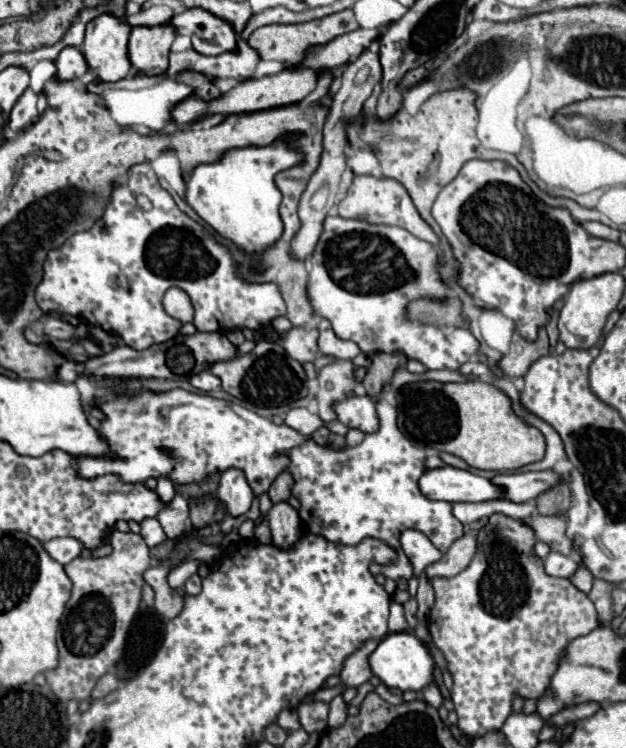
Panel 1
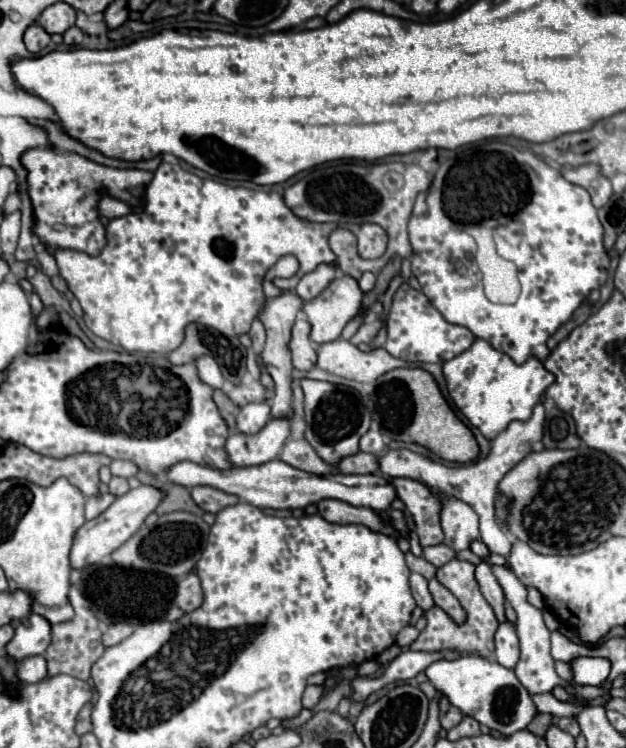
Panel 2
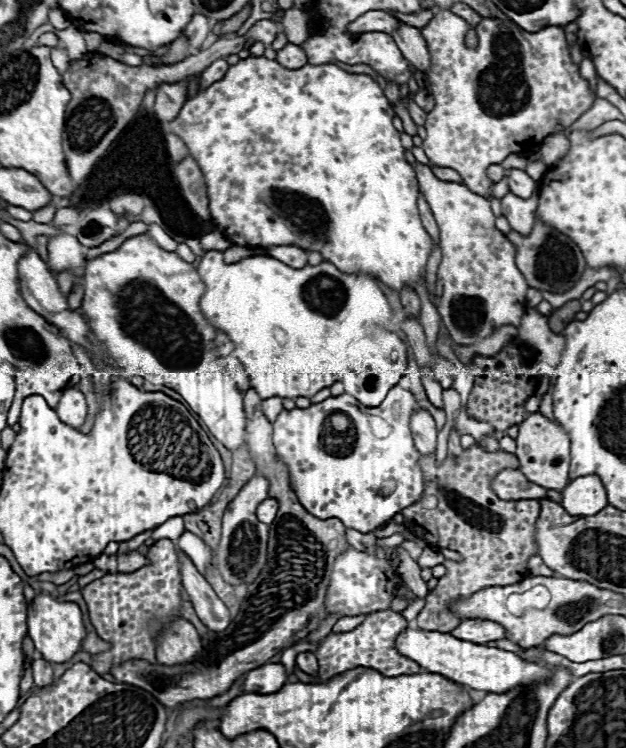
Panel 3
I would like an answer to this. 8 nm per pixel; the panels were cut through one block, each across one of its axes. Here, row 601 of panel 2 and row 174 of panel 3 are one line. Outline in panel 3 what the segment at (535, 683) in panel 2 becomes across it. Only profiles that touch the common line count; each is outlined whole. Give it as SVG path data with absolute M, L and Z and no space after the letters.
M508 170L508 188L514 192L514 196L522 196L524 200L530 198L536 190L536 182L524 172L524 170Z

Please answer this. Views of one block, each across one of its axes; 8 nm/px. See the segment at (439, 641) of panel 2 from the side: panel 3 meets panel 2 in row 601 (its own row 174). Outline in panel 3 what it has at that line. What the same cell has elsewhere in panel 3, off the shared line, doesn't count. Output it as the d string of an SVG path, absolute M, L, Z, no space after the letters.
M438 10L430 24L420 34L432 54L432 66L426 74L428 90L434 94L436 106L426 118L426 140L422 144L426 156L434 166L452 168L460 174L462 184L480 196L488 196L492 182L486 176L490 164L500 164L508 154L530 154L536 152L538 144L554 134L572 126L594 102L596 94L588 88L588 82L580 76L580 70L570 60L564 28L548 26L540 32L526 32L514 22L502 22L484 18L476 26L478 46L466 46L466 34L470 26L464 18L450 10Z

